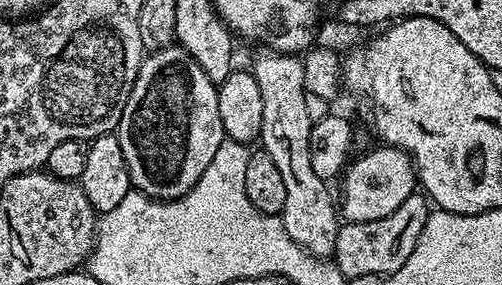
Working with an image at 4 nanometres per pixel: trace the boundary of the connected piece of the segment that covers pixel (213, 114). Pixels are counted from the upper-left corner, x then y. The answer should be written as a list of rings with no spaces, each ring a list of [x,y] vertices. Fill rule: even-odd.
[[[172,43],[164,49],[157,49],[150,52],[141,62],[137,78],[131,87],[131,95],[127,95],[127,107],[123,107],[123,115],[119,119],[115,135],[119,139],[119,147],[123,147],[123,159],[127,159],[129,184],[136,192],[145,193],[155,201],[174,201],[177,197],[187,195],[187,191],[191,191],[191,187],[195,187],[195,183],[199,183],[203,171],[207,171],[207,167],[211,167],[211,163],[215,159],[215,151],[219,151],[221,144],[227,140],[223,131],[223,122],[219,120],[217,85],[208,78],[207,74],[203,71],[203,67],[196,62],[195,58],[177,43]]]

